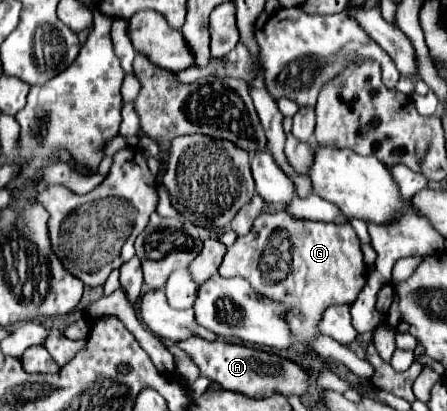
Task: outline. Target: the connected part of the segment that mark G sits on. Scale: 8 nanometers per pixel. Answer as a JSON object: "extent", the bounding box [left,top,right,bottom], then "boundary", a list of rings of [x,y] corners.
{"extent":[219,211,367,351],"boundary":[[[285,211],[261,213],[251,231],[227,249],[219,275],[239,275],[259,293],[287,305],[291,309],[287,321],[293,339],[305,345],[307,351],[313,351],[311,339],[319,335],[317,321],[321,321],[321,311],[329,305],[353,305],[357,293],[361,293],[367,283],[367,267],[359,247],[359,237],[351,225],[299,221]]]}

